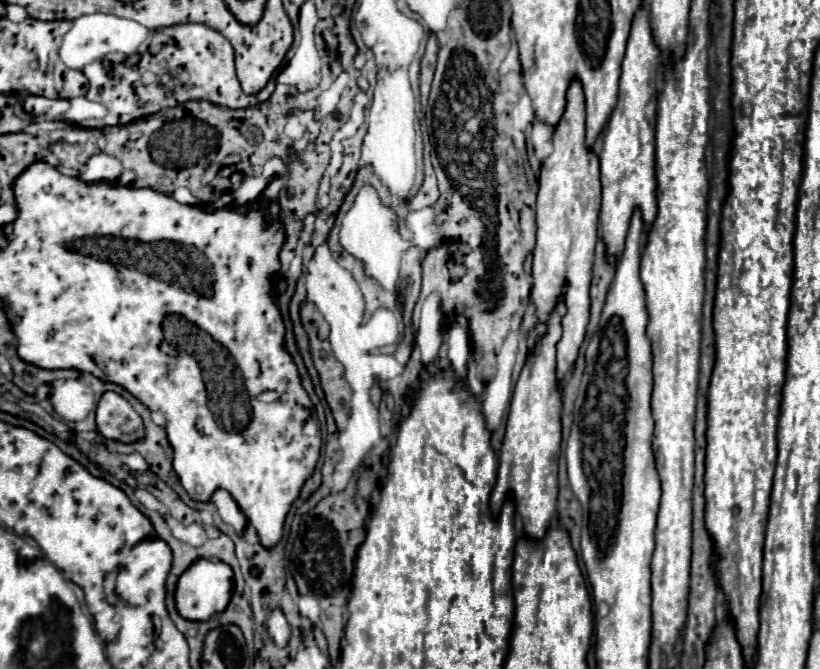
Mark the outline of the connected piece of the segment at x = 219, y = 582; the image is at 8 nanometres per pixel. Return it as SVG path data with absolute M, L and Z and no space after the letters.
M196 560L176 584L176 608L186 620L208 620L214 612L222 612L232 596L232 568L220 560Z

